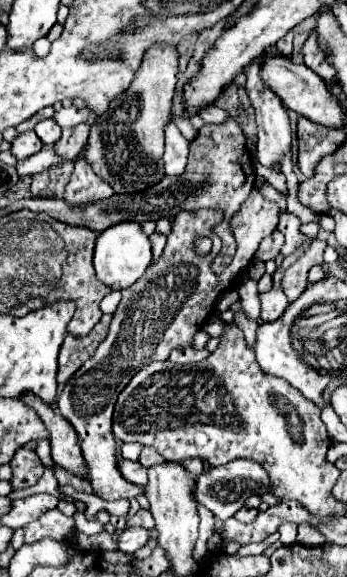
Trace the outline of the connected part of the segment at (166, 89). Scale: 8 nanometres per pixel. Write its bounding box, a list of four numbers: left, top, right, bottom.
[85,46,177,194]

